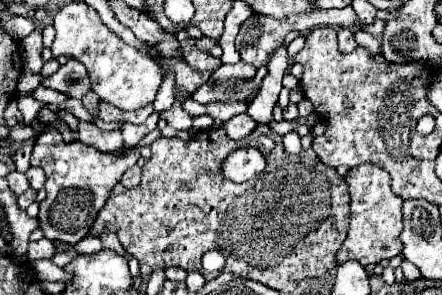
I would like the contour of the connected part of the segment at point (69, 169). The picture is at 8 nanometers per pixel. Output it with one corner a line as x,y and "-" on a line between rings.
45,124
43,134
35,140
31,166
39,166
47,174
47,198
39,204
39,226
45,238
75,244
87,236
99,208
107,200
107,192
121,180
121,176
137,164
141,148
125,148
121,152
101,152
83,142
65,142
53,124

